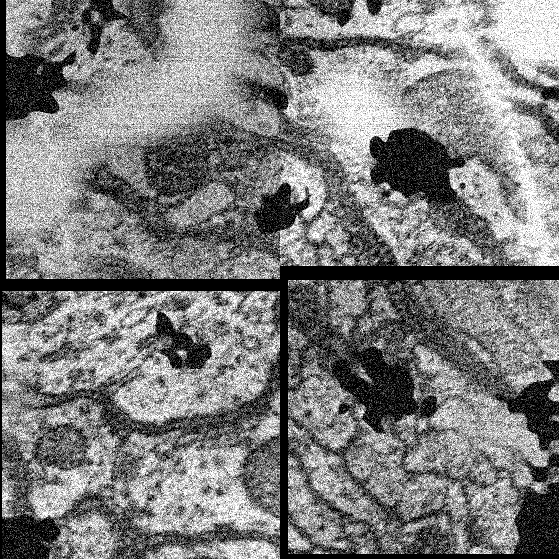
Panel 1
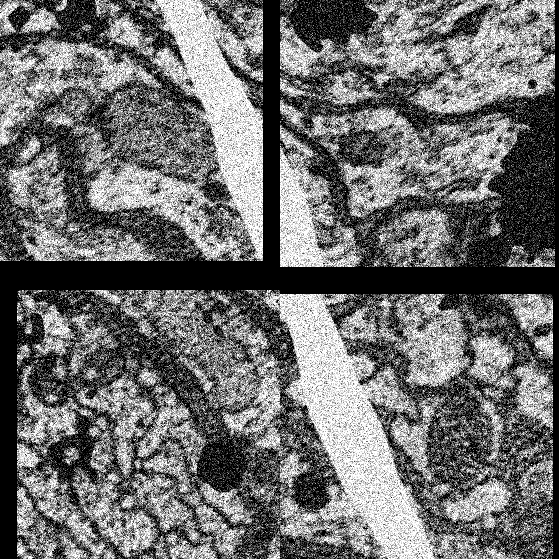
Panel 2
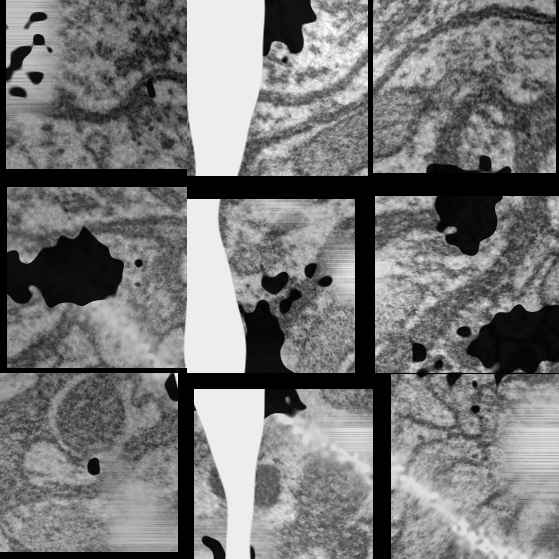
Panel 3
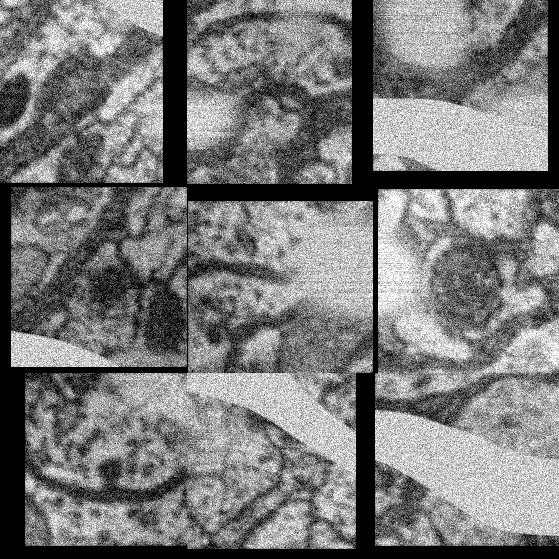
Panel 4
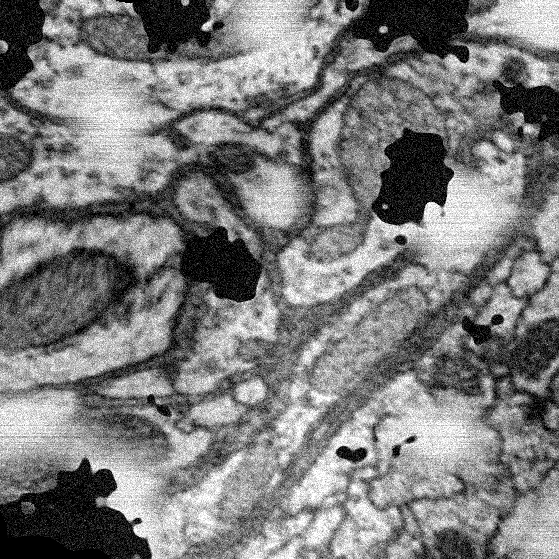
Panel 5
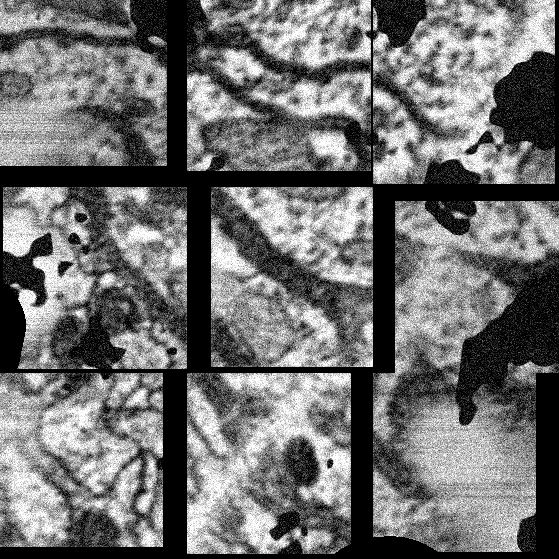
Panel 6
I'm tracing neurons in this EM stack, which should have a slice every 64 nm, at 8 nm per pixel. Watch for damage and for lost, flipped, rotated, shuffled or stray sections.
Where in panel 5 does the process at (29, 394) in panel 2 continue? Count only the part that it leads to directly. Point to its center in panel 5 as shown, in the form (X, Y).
(528, 450)

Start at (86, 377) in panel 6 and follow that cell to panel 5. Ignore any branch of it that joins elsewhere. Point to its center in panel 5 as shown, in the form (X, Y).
(455, 534)

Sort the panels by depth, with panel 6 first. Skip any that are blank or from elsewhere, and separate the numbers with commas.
6, 4, 3, 2, 1, 5

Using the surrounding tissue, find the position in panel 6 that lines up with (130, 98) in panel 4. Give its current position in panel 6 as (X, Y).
(198, 430)

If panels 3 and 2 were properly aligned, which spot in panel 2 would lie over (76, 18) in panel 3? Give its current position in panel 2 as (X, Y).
(501, 24)

